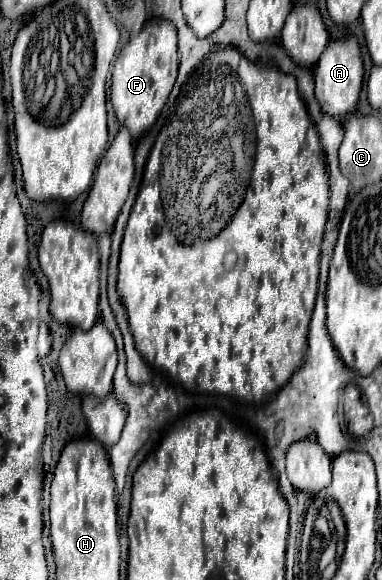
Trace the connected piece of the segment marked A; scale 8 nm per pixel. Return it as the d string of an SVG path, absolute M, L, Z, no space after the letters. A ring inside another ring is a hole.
M354 37L330 41L314 69L314 79L316 79L316 99L320 103L320 109L324 109L324 113L336 119L344 119L350 113L354 113L364 83L364 63L358 41Z

